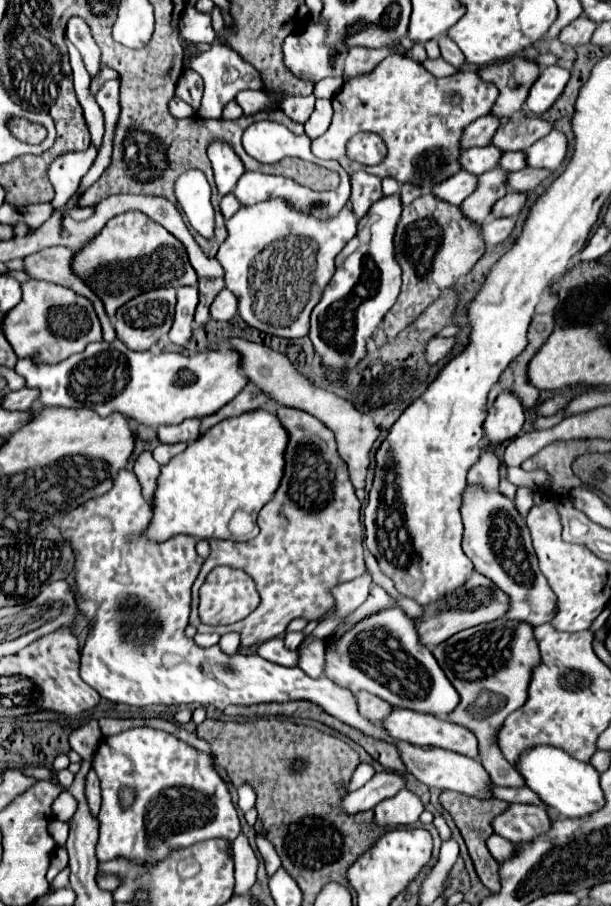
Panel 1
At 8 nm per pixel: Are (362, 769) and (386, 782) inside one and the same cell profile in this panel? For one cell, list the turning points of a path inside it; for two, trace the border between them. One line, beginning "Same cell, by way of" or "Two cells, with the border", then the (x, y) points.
Two cells, with the border (349, 792), (358, 790), (360, 789), (360, 787), (363, 787), (370, 779), (372, 779), (375, 773)

